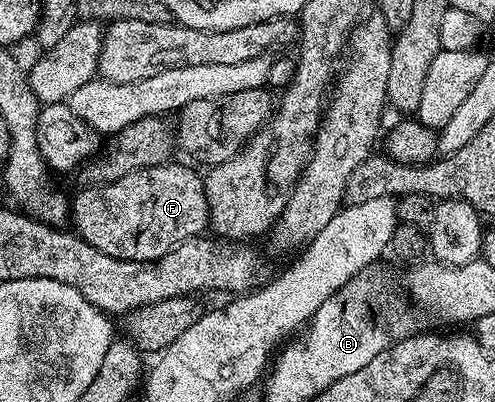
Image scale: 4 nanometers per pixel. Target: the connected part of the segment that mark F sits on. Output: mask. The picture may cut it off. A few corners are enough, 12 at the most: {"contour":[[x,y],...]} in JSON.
{"contour":[[169,161],[70,203],[75,234],[143,263],[203,236],[201,172]]}

